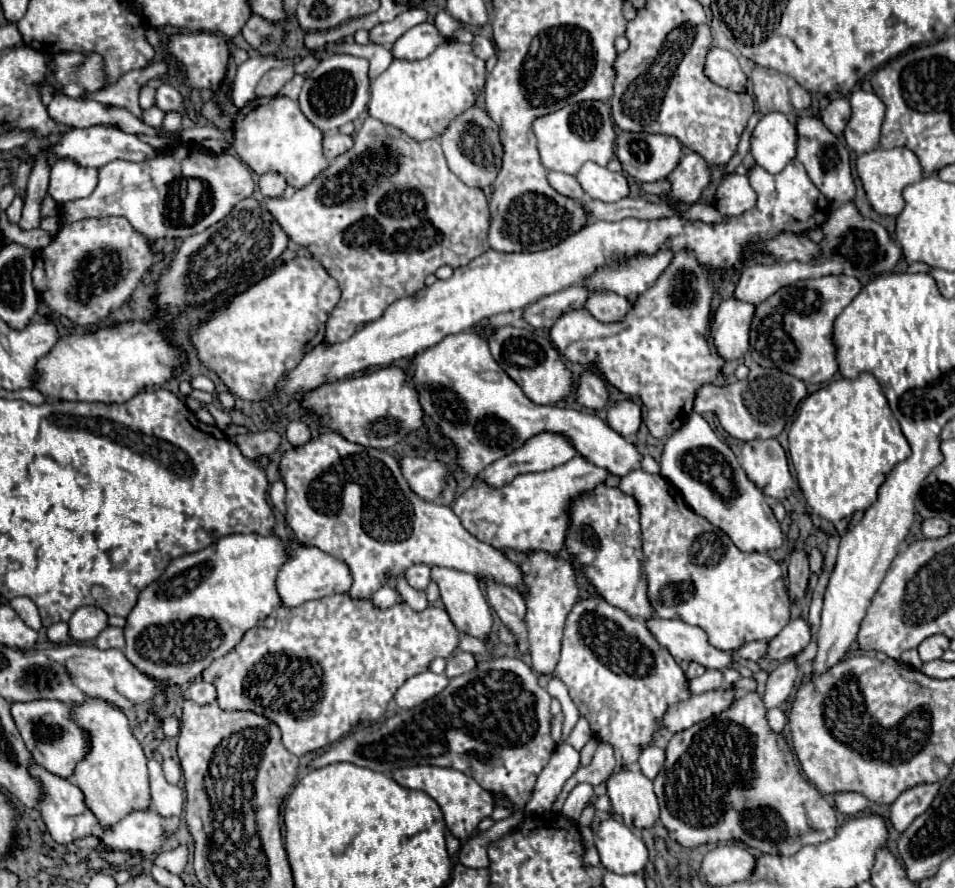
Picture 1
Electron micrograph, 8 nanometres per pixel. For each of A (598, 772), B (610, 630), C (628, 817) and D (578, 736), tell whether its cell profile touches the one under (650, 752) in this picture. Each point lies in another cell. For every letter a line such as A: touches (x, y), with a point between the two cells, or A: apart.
A: apart
B: touches (640, 752)
C: touches (644, 774)
D: apart

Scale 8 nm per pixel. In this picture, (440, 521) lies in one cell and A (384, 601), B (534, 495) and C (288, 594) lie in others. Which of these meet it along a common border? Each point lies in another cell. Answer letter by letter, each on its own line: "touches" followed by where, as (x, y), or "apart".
A: touches (377, 589)
B: touches (469, 532)
C: touches (330, 555)

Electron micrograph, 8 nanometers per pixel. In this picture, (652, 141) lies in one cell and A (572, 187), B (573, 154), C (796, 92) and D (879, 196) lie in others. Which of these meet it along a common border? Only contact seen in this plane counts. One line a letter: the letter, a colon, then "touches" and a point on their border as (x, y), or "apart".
A: apart
B: touches (614, 142)
C: apart
D: apart

